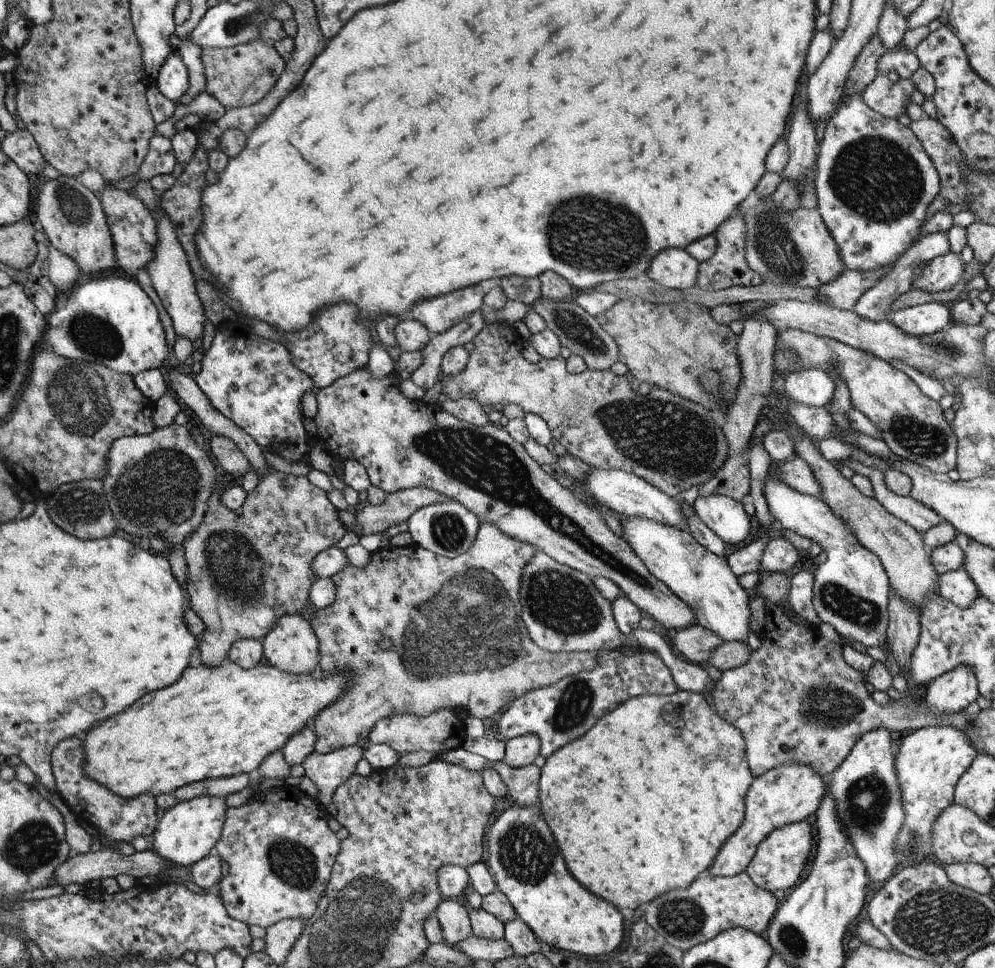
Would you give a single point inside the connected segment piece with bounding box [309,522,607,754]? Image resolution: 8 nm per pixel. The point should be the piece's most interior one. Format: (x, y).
(419, 600)

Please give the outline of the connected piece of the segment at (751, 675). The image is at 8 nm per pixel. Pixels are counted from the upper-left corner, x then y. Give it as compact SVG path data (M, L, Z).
M758 572L760 574L760 581L757 585L758 596L764 598L766 602L766 607L763 611L762 622L764 623L764 629L760 634L760 640L762 640L762 646L757 650L752 650L750 658L746 664L740 664L735 668L730 668L722 673L722 678L715 682L712 693L712 698L714 699L714 706L716 707L716 713L723 717L726 722L732 724L738 731L741 732L744 738L744 744L746 744L746 760L748 760L749 768L753 778L758 778L762 776L765 771L770 770L770 768L776 768L776 766L781 766L782 764L808 764L808 766L815 767L818 769L818 774L824 776L825 778L830 777L831 773L844 762L848 757L848 754L852 751L852 748L856 745L856 742L870 730L876 730L876 728L886 728L886 730L892 731L904 731L904 730L917 730L921 727L934 727L934 726L953 726L953 728L958 728L958 730L966 730L972 726L973 716L968 716L965 710L959 712L932 712L928 710L928 706L922 702L913 705L901 707L898 703L893 702L893 704L877 704L868 692L868 686L860 672L854 670L846 664L843 654L842 645L835 644L834 642L828 642L824 636L819 631L818 625L802 626L798 622L794 622L790 616L786 616L784 608L789 606L788 604L788 592L790 592L791 579L783 573L770 573L770 572Z

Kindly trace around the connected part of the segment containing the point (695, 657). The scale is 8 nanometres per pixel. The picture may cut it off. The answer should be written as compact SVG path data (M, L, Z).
M694 624L680 631L676 630L672 639L674 652L684 656L684 660L699 665L706 665L708 658L720 644L723 642L714 632Z

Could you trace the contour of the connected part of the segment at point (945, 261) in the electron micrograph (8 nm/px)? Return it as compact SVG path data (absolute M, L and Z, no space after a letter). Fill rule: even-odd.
M948 252L944 256L938 256L929 262L922 272L921 277L914 275L912 287L926 292L944 292L954 288L965 272L966 264L961 254Z

